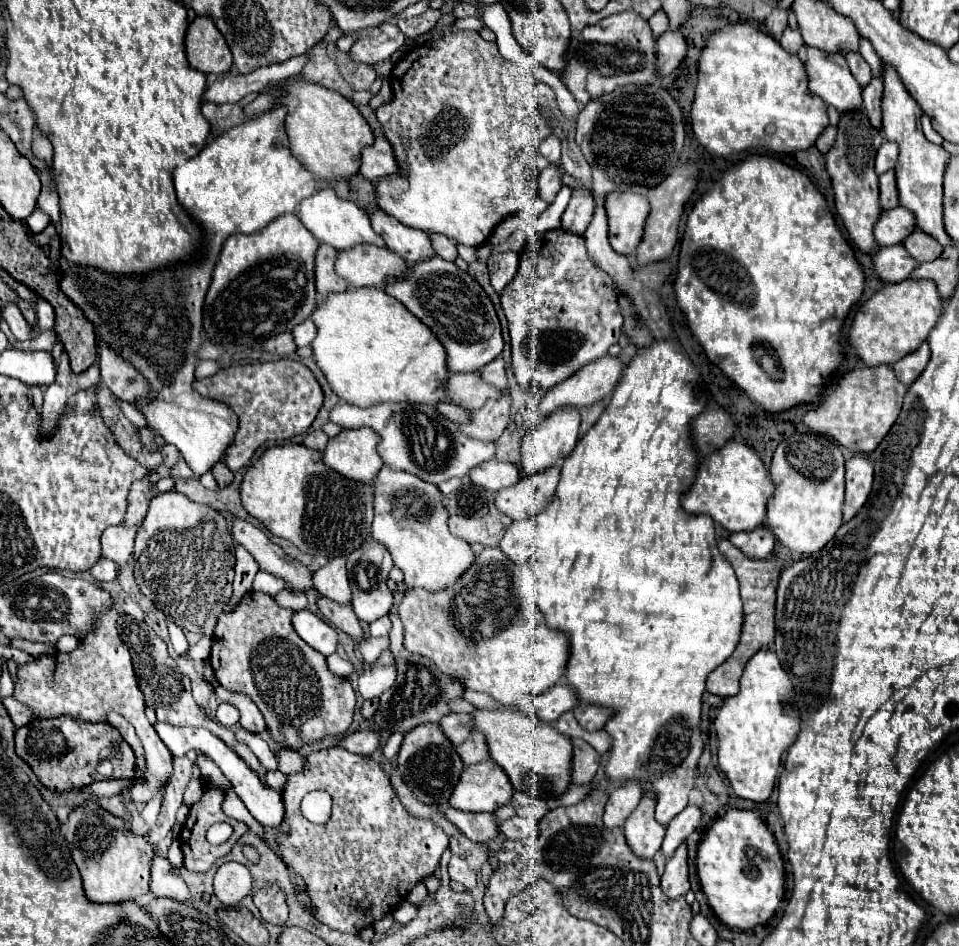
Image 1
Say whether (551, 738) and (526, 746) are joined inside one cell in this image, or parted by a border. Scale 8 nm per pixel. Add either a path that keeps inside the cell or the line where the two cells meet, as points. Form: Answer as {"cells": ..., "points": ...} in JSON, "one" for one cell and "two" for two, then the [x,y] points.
{"cells":"one","points":[[541,736]]}

